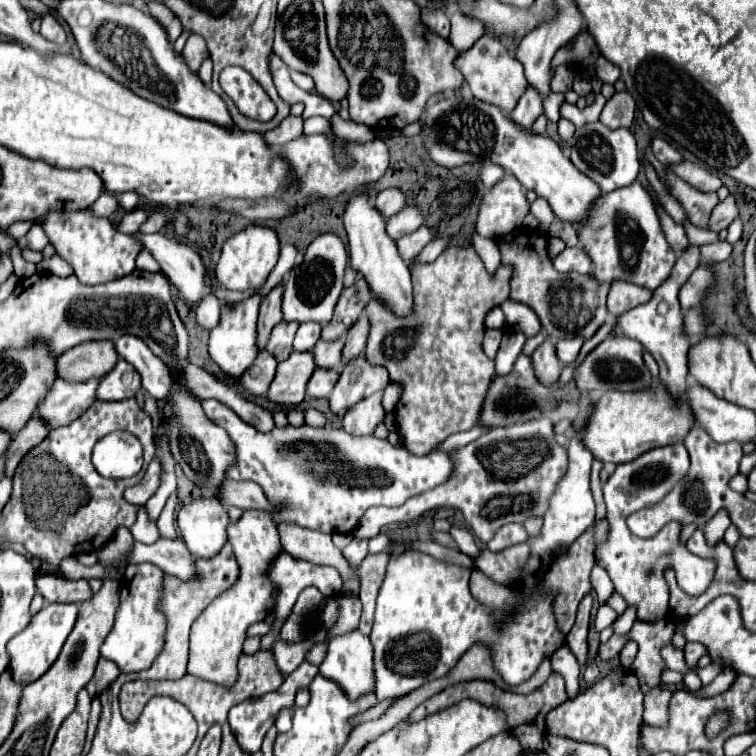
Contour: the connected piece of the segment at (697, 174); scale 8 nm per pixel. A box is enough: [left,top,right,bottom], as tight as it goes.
[666,160,722,192]

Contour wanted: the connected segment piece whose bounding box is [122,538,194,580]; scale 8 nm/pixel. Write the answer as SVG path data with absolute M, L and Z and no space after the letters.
M158 538L154 544L142 544L134 542L132 550L122 558L126 566L130 564L142 564L150 562L164 570L166 574L178 576L180 580L188 580L194 576L194 564L192 556L188 554L188 548L180 538L168 540L168 538Z

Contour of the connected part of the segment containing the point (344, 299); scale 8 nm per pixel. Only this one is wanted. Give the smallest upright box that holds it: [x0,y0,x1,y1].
[322,278,372,340]

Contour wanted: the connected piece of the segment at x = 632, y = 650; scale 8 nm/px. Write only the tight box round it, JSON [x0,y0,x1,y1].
[620,642,638,668]

